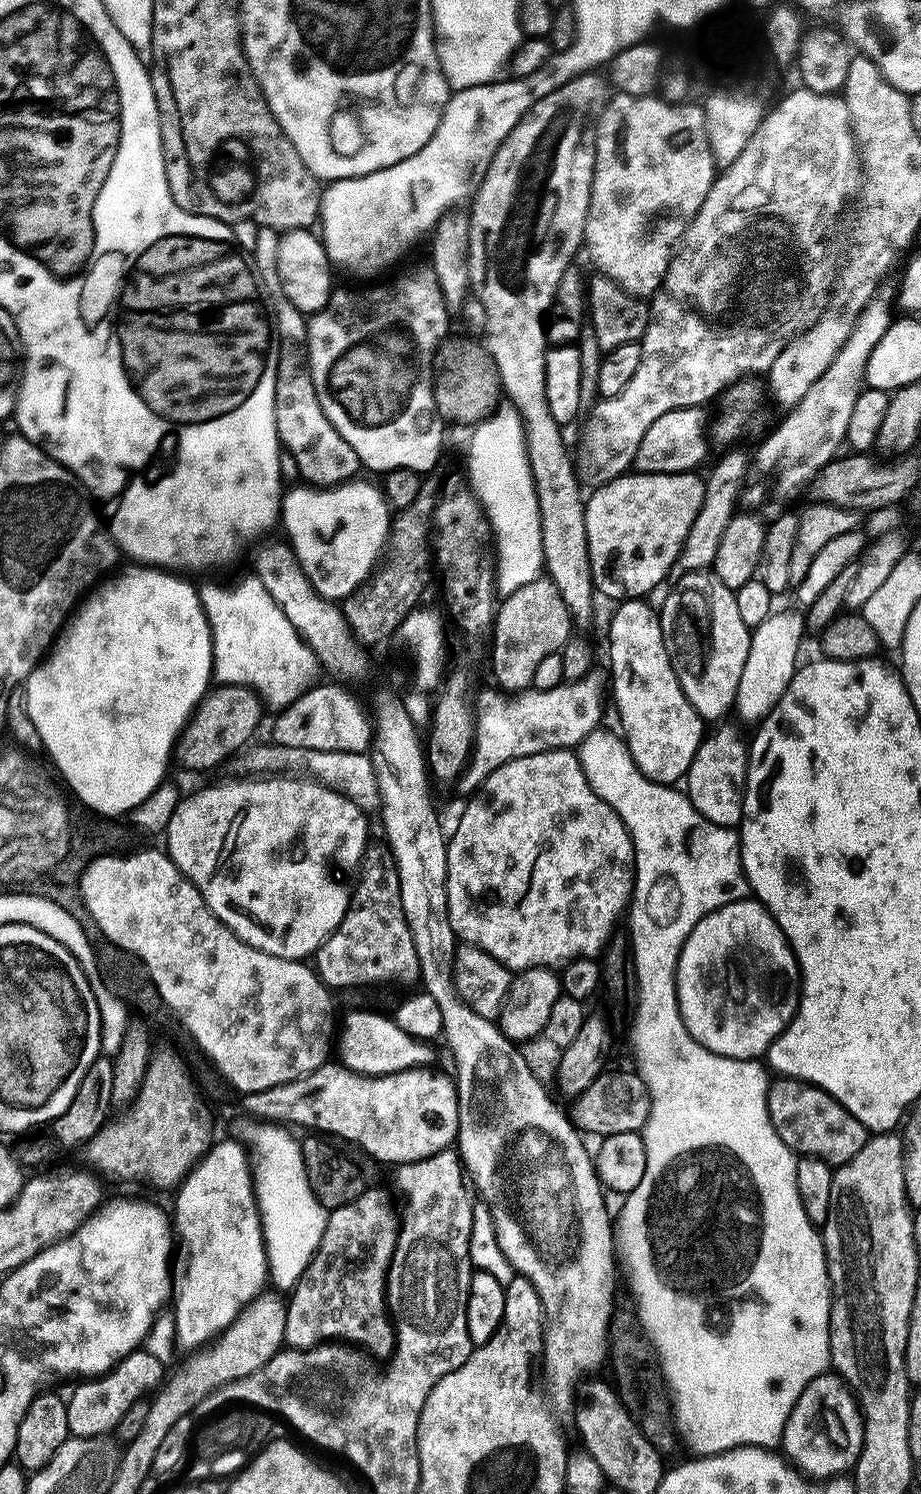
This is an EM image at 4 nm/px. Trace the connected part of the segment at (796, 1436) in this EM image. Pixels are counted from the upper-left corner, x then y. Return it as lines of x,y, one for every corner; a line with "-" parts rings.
825,1374
814,1378
806,1386
806,1390
802,1390
784,1424
783,1455
805,1477
836,1478
855,1465
863,1448
864,1421
853,1390
839,1374

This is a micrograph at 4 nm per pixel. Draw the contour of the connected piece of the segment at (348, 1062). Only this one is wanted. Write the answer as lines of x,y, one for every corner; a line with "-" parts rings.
352,1012
342,1024
338,1034
337,1049
343,1067
365,1076
384,1076
404,1072
416,1067
429,1067
434,1064
436,1054
429,1043
414,1038
402,1031
391,1017
374,1012

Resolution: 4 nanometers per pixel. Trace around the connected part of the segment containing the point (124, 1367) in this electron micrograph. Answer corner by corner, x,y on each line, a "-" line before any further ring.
134,1351
122,1357
107,1372
85,1379
73,1390
72,1397
67,1397
68,1430
72,1436
103,1436
111,1433
116,1423
125,1419
129,1415
127,1412
165,1379
159,1358
152,1352
144,1351

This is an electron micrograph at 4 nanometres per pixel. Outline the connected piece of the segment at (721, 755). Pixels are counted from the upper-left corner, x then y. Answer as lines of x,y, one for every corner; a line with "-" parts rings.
720,722
715,725
716,728
707,733
701,740
698,750
692,759
692,765
688,767
686,777
686,795
688,801
710,822
721,824
724,828
735,829
739,825
740,817
744,814
744,782
748,779
748,754
749,745
746,743
746,736
739,732
732,724

